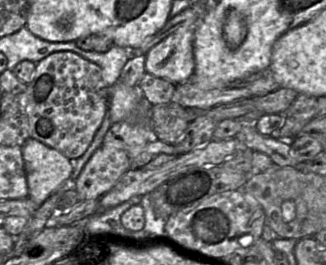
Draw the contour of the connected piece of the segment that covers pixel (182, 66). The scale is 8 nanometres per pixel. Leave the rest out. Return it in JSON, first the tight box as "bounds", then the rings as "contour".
{"bounds":[146,27,195,85],"contour":[[[195,27],[180,28],[147,54],[146,72],[175,85],[189,81],[194,73],[193,53]]]}

